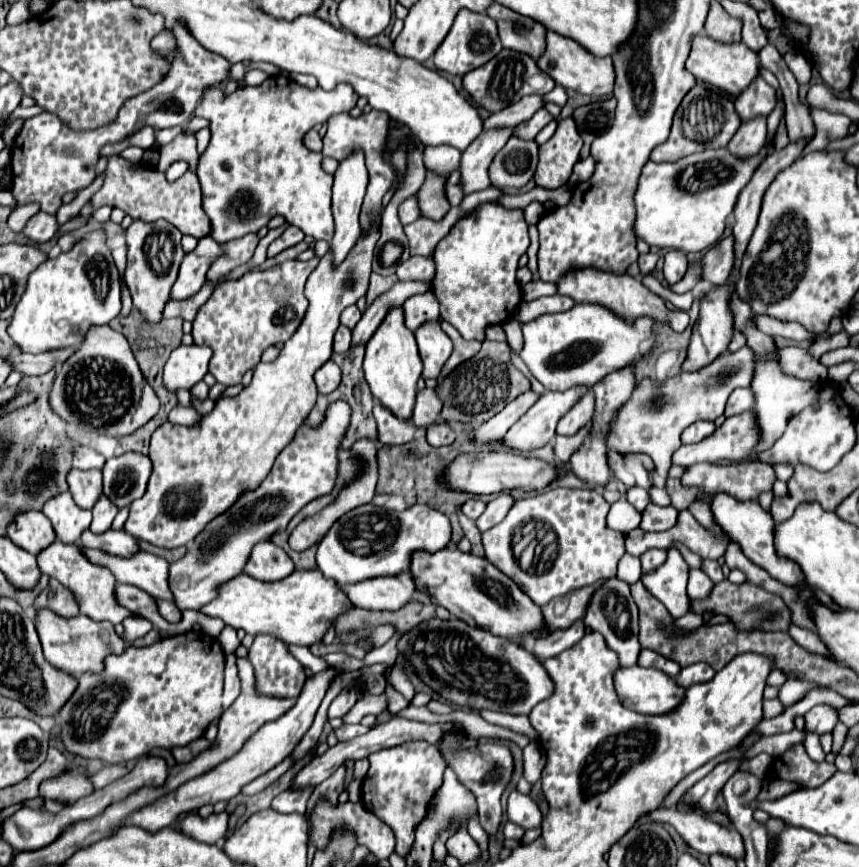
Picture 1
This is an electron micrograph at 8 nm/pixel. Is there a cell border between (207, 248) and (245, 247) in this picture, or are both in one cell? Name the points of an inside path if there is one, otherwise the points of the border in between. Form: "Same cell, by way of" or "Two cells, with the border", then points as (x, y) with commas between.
Two cells, with the border (208, 280), (207, 272), (209, 271), (209, 268), (211, 268), (215, 260), (218, 260), (224, 254), (221, 245)

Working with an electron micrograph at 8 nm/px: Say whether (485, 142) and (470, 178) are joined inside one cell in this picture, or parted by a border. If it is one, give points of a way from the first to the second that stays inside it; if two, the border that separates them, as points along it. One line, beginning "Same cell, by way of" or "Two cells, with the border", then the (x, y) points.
Same cell, by way of (478, 155), (468, 173)

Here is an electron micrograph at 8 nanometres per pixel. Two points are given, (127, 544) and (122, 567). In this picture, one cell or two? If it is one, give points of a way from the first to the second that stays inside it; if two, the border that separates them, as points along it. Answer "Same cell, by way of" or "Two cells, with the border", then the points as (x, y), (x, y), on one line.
Two cells, with the border (80, 541), (87, 548), (98, 548), (107, 551), (109, 554), (124, 557), (134, 554), (140, 549)

